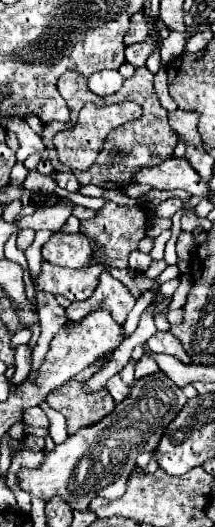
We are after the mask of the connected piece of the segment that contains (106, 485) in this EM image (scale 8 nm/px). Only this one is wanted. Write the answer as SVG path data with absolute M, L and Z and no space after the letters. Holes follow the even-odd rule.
M164 372L136 380L132 394L124 402L120 402L112 414L90 428L82 428L74 436L68 436L62 444L56 444L54 450L46 452L40 468L20 470L16 474L18 486L42 500L60 496L74 510L86 510L90 500L96 496L120 498L126 490L126 480L136 464L136 456L140 452L154 452L160 436L164 434L164 428L172 422L172 418L176 418L184 404L186 396L172 380L168 380ZM82 456L84 484L78 472Z

